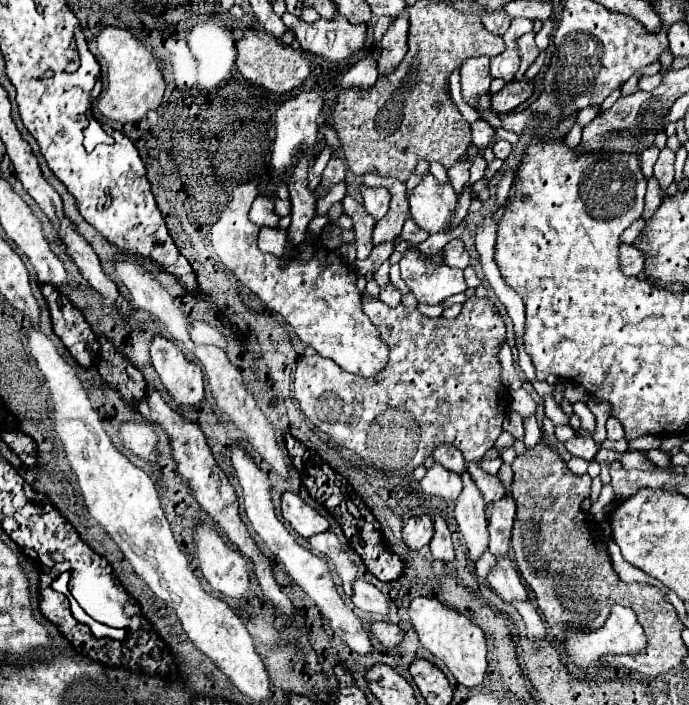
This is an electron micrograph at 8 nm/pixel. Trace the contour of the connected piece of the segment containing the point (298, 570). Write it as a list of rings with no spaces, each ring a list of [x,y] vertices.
[[[236,448],[232,452],[232,464],[234,464],[234,470],[238,474],[238,480],[240,480],[240,486],[244,490],[244,508],[246,508],[246,516],[252,524],[252,528],[256,530],[256,534],[266,542],[266,546],[272,550],[272,554],[284,564],[288,576],[294,580],[294,584],[298,584],[314,602],[316,606],[320,608],[322,616],[332,624],[332,626],[338,626],[336,628],[336,634],[338,636],[346,636],[346,644],[358,652],[358,654],[368,654],[372,650],[372,644],[370,644],[370,638],[368,638],[368,632],[364,630],[362,632],[362,620],[342,602],[342,598],[338,596],[336,592],[336,584],[332,580],[332,574],[326,566],[326,560],[312,554],[310,550],[302,548],[294,536],[286,530],[286,526],[276,518],[276,512],[274,512],[274,506],[272,506],[272,500],[270,500],[270,484],[268,484],[268,478],[266,474],[252,462],[250,456],[246,456],[240,448]]]

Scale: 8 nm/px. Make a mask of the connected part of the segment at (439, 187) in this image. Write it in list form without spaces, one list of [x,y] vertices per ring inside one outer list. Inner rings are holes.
[[[426,174],[410,194],[408,204],[414,222],[428,234],[436,234],[450,230],[458,206],[458,194],[450,184],[438,184],[432,174]]]

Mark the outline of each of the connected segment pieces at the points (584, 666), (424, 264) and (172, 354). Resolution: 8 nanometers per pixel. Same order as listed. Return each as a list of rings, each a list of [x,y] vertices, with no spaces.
[[[614,604],[610,616],[598,630],[566,630],[566,638],[562,640],[564,654],[572,666],[578,670],[584,670],[588,674],[596,674],[604,668],[604,656],[606,654],[642,654],[646,650],[646,636],[642,626],[636,620],[634,610]]]
[[[408,248],[400,260],[402,280],[414,292],[420,304],[440,304],[444,298],[464,292],[466,282],[460,268],[452,268],[444,262],[432,262],[428,254]]]
[[[156,336],[150,346],[152,364],[178,406],[198,408],[204,400],[202,370],[198,364],[184,358],[184,354],[166,338]]]

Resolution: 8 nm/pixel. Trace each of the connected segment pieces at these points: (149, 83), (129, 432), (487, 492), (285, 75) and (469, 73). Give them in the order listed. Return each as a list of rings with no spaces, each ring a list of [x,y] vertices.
[[[108,26],[98,36],[98,50],[108,64],[108,88],[98,98],[100,112],[118,122],[140,122],[146,112],[156,110],[162,102],[164,94],[164,80],[162,72],[158,70],[156,58],[136,40],[128,30]]]
[[[128,422],[122,430],[122,440],[124,444],[138,454],[140,458],[146,458],[150,462],[156,462],[158,454],[156,454],[156,432],[146,426],[146,424],[136,424],[136,422]]]
[[[470,462],[466,470],[468,470],[468,474],[472,476],[472,480],[476,482],[476,486],[480,488],[480,492],[482,492],[486,504],[498,502],[498,500],[504,496],[504,486],[500,484],[500,480],[498,480],[496,476],[486,474],[476,462]]]
[[[252,26],[246,32],[246,36],[236,44],[236,48],[238,48],[236,66],[242,72],[242,76],[254,84],[260,84],[260,86],[272,90],[272,92],[288,92],[294,86],[302,84],[302,80],[310,74],[310,62],[302,52],[294,50],[292,46],[282,44],[280,40],[266,34],[258,26]]]
[[[480,56],[480,58],[470,58],[462,64],[460,70],[460,80],[462,80],[462,98],[470,106],[478,106],[478,100],[486,94],[490,94],[490,58]]]

